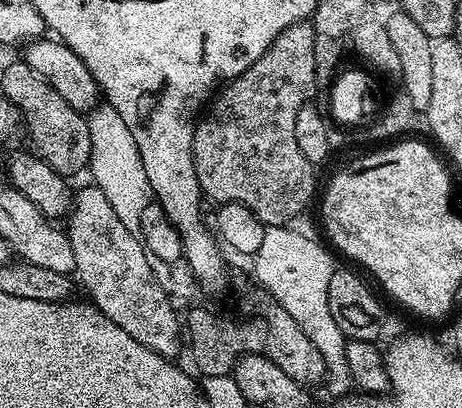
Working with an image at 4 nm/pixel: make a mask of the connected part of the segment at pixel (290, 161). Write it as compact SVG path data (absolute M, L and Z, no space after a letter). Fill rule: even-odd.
M304 19L285 27L257 63L226 82L198 118L193 135L193 163L204 198L211 200L212 197L215 203L241 203L265 226L294 222L291 220L317 197L316 166L311 165L297 147L297 111L314 98L311 97L314 93L317 93L315 27L310 20Z

